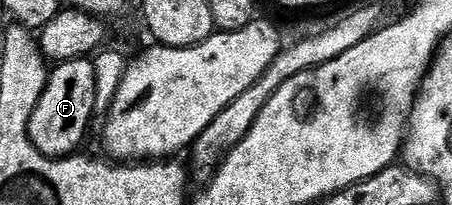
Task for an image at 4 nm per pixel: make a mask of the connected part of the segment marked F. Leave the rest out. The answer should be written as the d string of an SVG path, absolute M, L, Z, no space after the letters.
M90 58L70 59L68 63L60 63L48 74L45 93L41 93L41 101L33 109L33 117L29 121L27 136L37 145L41 153L50 159L70 157L80 150L83 138L91 127L91 118L97 112L97 81L95 80L95 64Z

